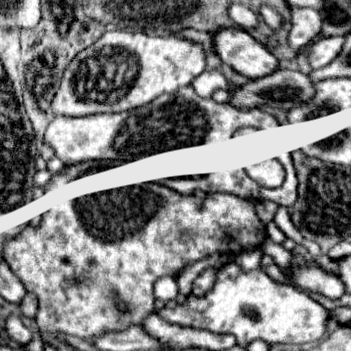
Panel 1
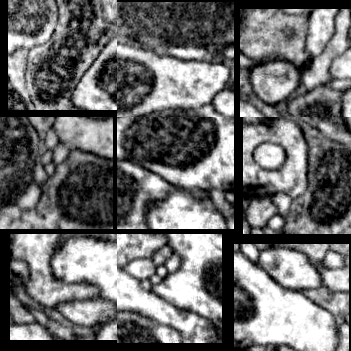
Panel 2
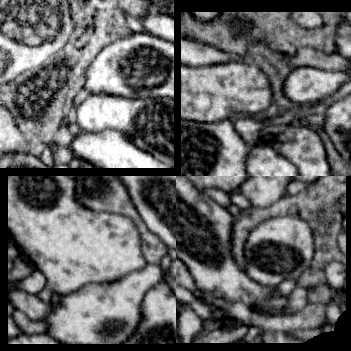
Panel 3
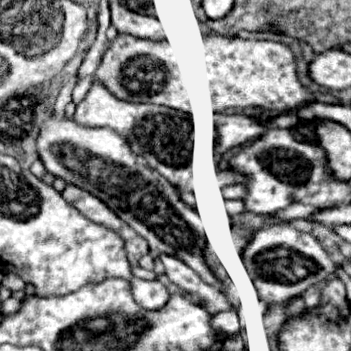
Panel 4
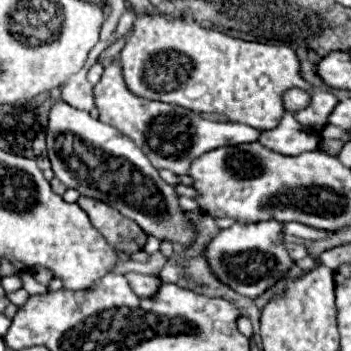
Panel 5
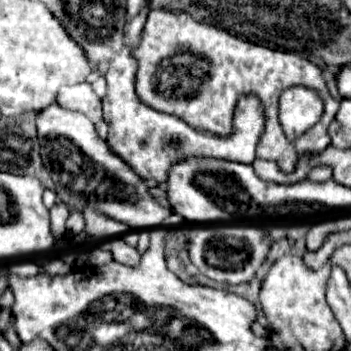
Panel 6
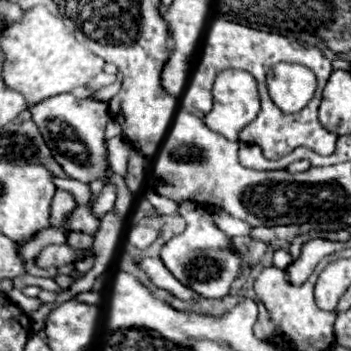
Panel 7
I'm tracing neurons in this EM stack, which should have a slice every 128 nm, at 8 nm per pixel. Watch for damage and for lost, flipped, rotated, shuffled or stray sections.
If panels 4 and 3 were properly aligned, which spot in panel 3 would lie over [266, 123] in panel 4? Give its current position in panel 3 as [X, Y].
[256, 137]

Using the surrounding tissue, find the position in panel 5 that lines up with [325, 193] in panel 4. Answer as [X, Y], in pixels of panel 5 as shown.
[311, 195]

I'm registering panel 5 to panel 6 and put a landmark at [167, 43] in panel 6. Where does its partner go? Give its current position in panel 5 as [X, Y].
[166, 35]

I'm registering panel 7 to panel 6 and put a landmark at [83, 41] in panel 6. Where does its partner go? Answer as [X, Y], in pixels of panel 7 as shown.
[100, 36]

